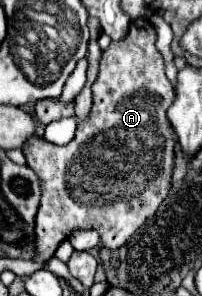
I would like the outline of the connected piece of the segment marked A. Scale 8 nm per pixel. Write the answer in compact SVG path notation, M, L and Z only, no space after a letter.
M138 18L132 22L130 26L130 32L126 38L118 40L118 42L110 42L110 46L102 52L102 60L100 60L100 74L92 86L92 96L94 96L94 104L92 104L92 110L88 114L86 120L78 120L78 126L76 126L76 136L72 142L68 142L66 146L54 146L50 142L30 142L24 146L24 156L26 156L26 164L34 170L34 174L40 178L40 188L42 188L42 198L40 198L40 206L38 206L38 212L36 212L36 258L34 262L46 262L48 258L54 256L56 248L60 246L62 240L66 240L74 230L96 230L100 234L100 240L102 240L102 246L106 248L120 248L152 214L156 214L158 206L164 202L164 198L168 196L168 190L170 190L170 182L172 182L172 170L174 170L174 130L172 130L172 124L168 122L168 108L172 104L172 98L174 98L174 88L170 84L170 80L166 78L164 74L164 62L162 62L162 56L158 54L156 46L156 32L154 32L154 26L146 20L146 18Z

